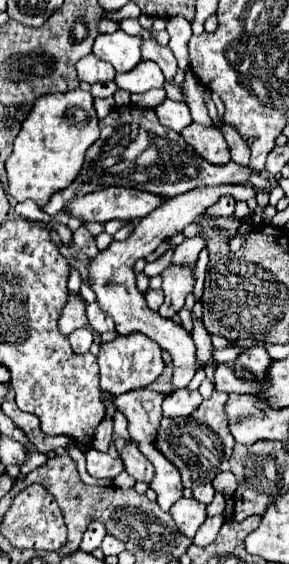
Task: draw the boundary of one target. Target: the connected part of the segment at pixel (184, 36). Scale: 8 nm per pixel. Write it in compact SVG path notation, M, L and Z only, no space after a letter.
M174 16L166 20L166 30L170 34L170 50L174 52L176 60L178 60L178 68L188 70L188 40L192 36L192 28L190 22L184 20L184 16Z

